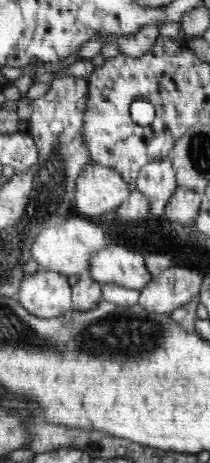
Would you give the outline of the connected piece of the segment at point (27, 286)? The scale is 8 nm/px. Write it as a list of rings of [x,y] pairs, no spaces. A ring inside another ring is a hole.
[[[44,269],[22,278],[16,299],[39,318],[63,316],[72,307],[68,278]]]

